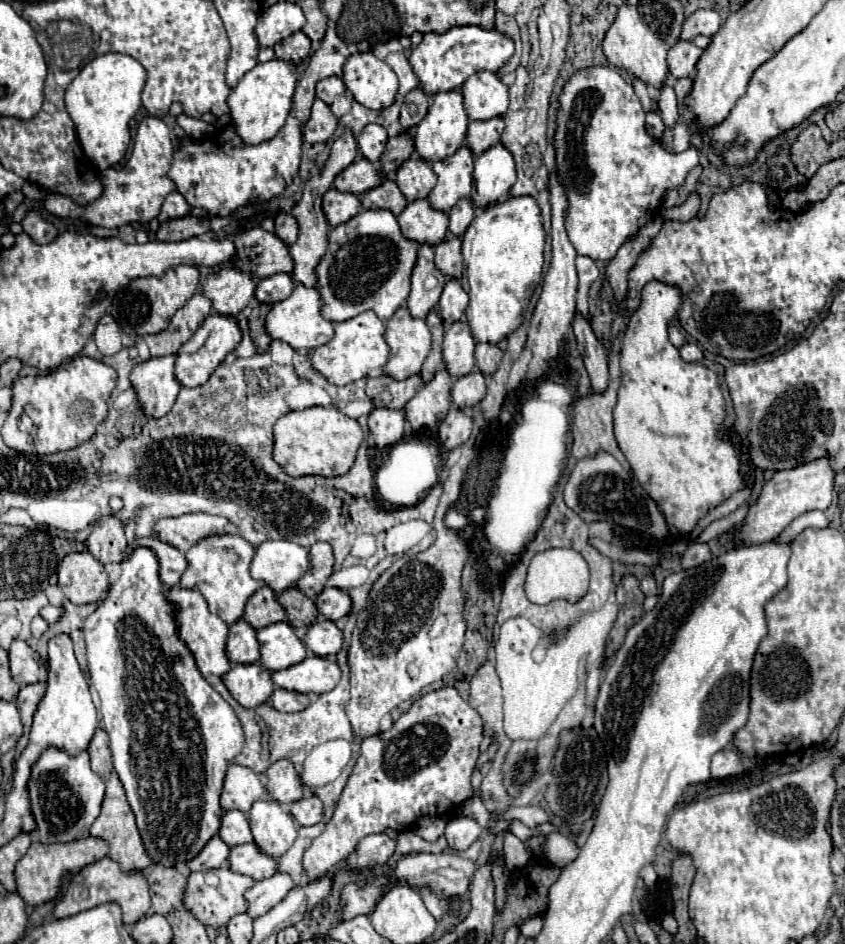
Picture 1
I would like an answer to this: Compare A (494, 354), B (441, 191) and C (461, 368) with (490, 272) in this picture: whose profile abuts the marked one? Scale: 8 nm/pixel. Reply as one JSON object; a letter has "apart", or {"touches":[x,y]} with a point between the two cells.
{"A":{"touches":[487,343]},"B":"apart","C":{"touches":[470,331]}}

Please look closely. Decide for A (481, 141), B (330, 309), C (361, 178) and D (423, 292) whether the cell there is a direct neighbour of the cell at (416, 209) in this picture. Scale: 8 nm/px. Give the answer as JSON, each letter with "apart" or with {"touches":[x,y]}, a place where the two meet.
{"A":"apart","B":{"touches":[402,233]},"C":"apart","D":{"touches":[426,244]}}

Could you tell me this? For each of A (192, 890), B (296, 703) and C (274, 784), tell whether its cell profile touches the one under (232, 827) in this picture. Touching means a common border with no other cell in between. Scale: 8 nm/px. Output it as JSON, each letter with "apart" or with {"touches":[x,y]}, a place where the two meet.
{"A":"apart","B":"apart","C":"apart"}

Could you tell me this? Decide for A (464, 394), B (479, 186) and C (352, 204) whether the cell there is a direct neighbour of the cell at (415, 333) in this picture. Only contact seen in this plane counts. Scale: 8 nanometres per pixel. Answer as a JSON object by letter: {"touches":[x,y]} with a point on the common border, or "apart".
{"A":"apart","B":"apart","C":"apart"}

